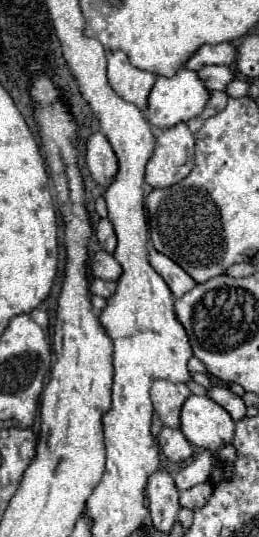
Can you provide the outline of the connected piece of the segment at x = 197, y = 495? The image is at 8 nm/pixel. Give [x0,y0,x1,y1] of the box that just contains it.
[180,482,212,510]

